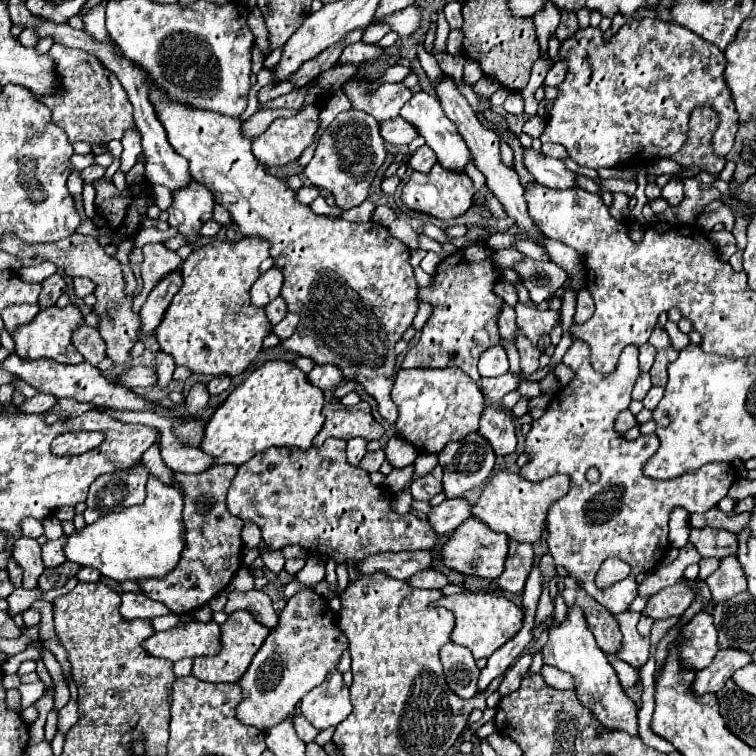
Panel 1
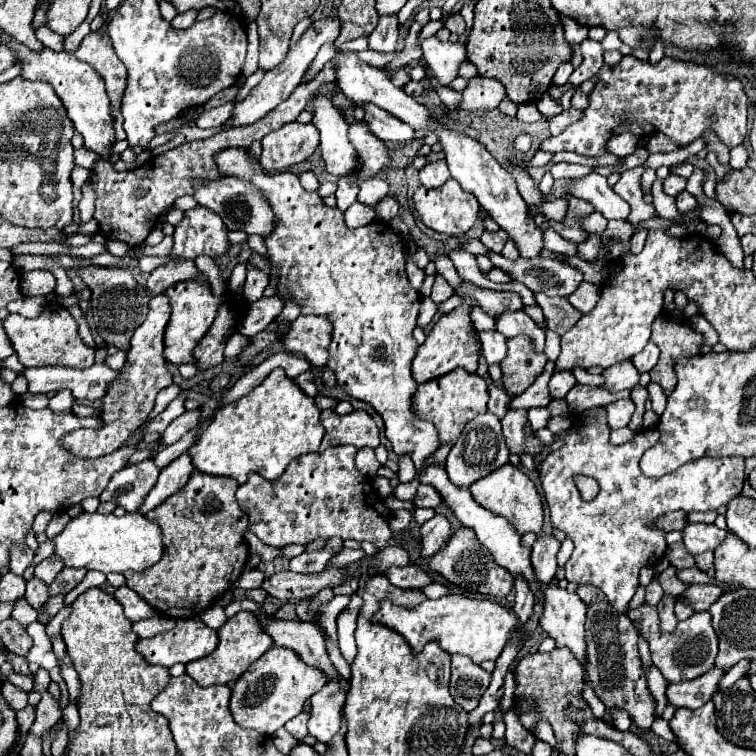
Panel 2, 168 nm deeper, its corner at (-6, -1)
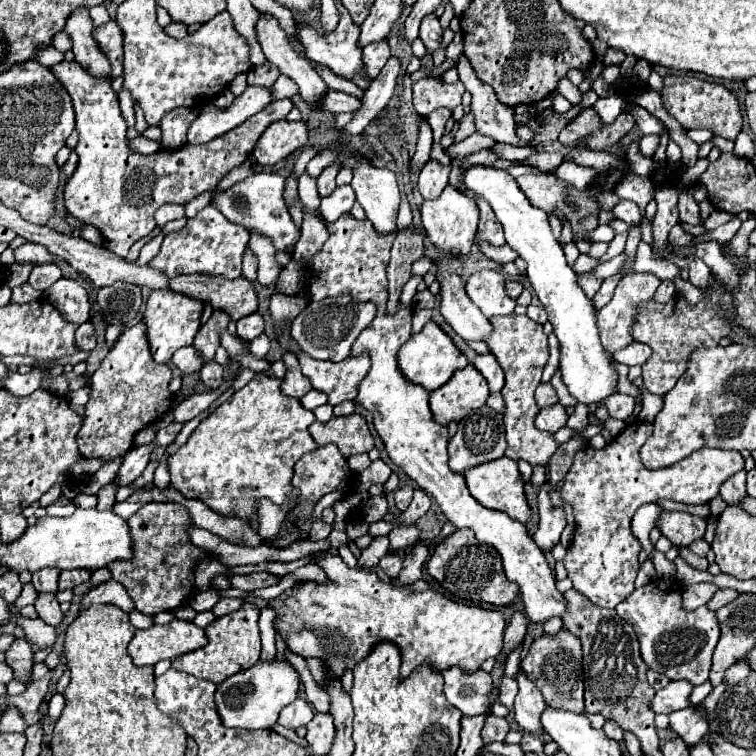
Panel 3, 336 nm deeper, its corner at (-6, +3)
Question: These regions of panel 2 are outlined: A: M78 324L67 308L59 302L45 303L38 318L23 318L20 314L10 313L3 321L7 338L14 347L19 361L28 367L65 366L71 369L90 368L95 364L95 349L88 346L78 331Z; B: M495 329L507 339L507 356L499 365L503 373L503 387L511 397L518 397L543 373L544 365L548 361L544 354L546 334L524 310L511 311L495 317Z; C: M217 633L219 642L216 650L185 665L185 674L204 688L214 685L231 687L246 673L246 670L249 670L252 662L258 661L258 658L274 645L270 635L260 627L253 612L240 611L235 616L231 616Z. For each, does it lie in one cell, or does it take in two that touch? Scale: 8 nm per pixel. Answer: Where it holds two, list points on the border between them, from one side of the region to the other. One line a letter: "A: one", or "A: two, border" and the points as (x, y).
A: one
B: two, border (507, 339), (524, 334), (533, 346), (543, 353)
C: one

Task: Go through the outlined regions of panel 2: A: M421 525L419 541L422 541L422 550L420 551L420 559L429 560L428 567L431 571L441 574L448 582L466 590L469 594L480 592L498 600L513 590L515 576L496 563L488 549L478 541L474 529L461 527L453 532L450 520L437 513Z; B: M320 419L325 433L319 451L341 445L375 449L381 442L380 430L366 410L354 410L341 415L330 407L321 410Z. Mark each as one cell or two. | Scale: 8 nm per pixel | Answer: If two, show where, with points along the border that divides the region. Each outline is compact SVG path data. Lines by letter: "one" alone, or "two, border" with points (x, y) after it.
A: two, border (453, 532), (445, 544), (428, 559)
B: one

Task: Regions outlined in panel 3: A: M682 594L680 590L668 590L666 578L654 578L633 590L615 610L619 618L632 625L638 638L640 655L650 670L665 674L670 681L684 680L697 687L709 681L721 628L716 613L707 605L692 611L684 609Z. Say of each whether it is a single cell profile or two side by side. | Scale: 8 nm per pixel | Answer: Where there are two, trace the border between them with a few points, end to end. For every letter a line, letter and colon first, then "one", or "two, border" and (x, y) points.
A: one

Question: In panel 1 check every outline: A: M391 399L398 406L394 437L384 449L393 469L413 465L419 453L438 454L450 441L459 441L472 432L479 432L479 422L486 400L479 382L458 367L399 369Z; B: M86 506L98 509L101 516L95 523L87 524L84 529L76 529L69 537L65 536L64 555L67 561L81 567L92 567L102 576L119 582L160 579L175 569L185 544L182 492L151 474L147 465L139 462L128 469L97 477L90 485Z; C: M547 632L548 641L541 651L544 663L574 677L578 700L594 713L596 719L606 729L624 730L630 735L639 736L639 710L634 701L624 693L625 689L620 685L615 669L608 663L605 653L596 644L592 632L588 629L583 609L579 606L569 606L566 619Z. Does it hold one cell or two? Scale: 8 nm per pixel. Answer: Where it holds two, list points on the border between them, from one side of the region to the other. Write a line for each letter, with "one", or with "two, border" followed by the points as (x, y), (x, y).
A: two, border (396, 434), (405, 438), (419, 452)
B: two, border (150, 473), (146, 479), (142, 502), (101, 515)
C: one

